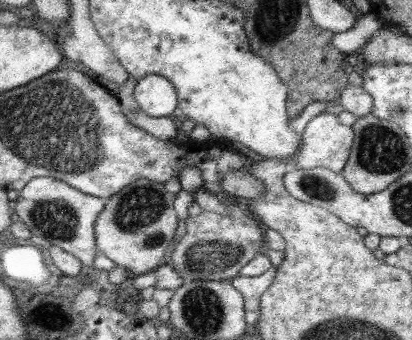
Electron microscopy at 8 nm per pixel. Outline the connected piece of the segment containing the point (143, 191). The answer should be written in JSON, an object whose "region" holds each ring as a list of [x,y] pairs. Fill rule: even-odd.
{"region":[[[141,178],[123,187],[113,197],[101,198],[105,205],[95,222],[98,253],[109,257],[133,276],[154,271],[162,264],[169,243],[175,239],[178,222],[173,208],[175,196],[167,191],[164,183]]]}

